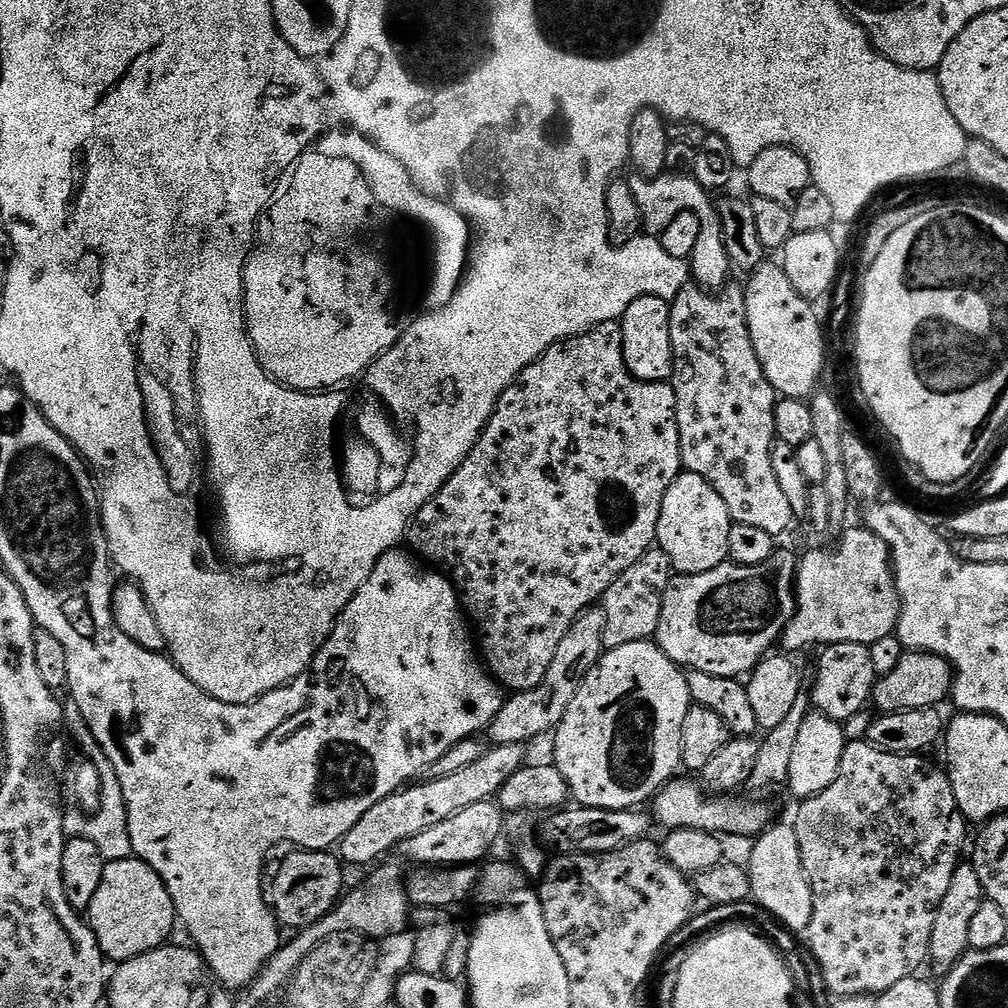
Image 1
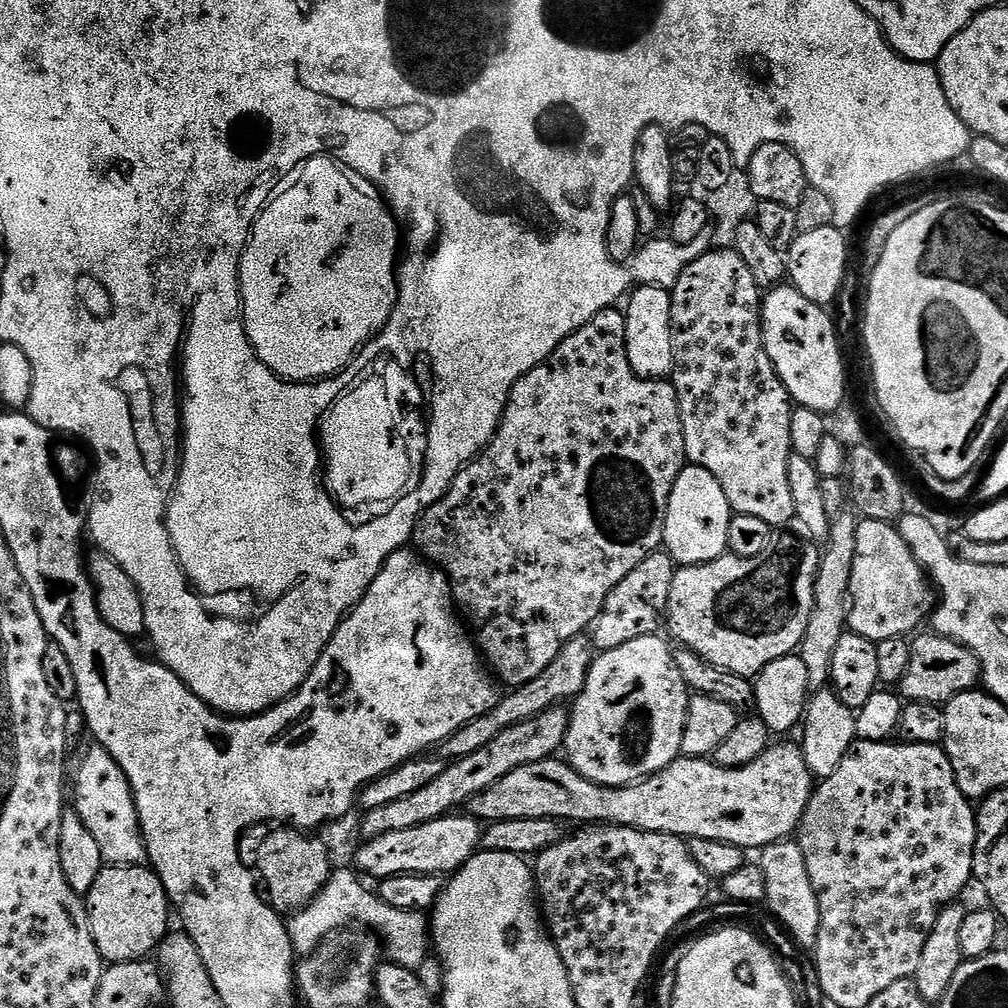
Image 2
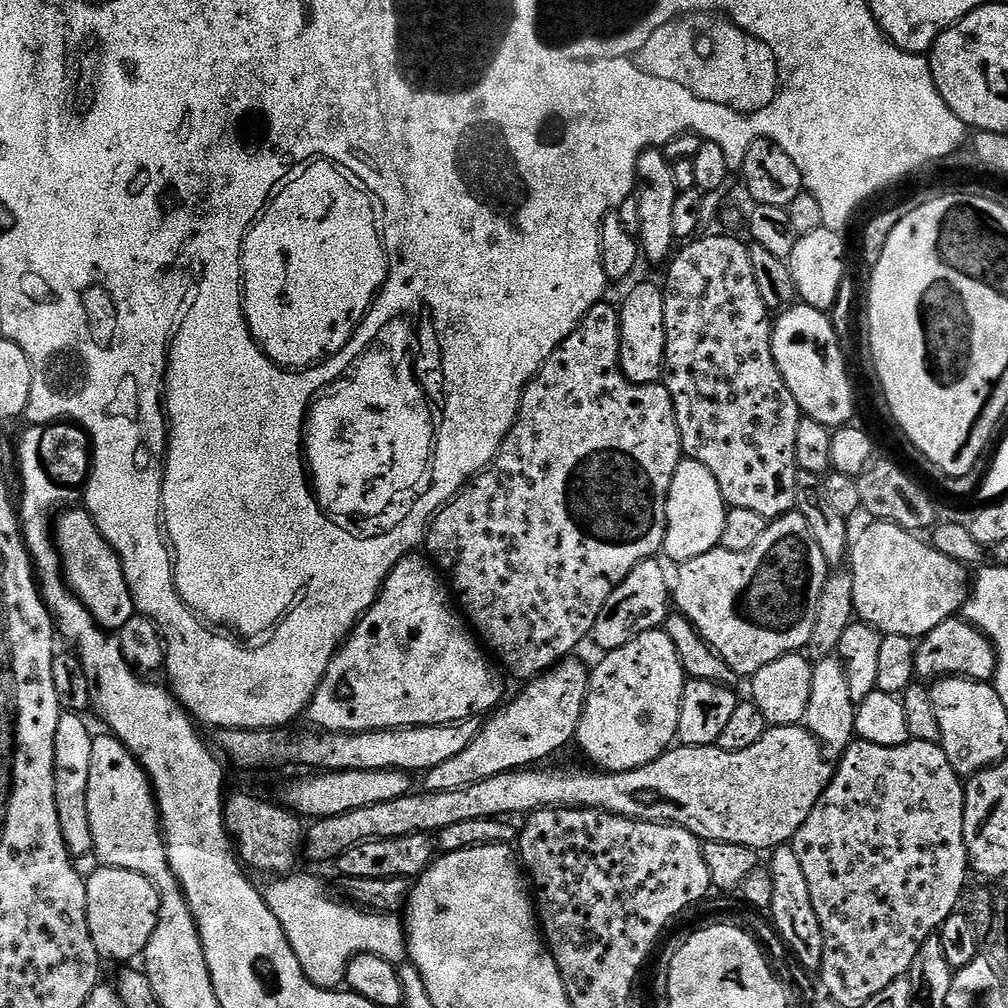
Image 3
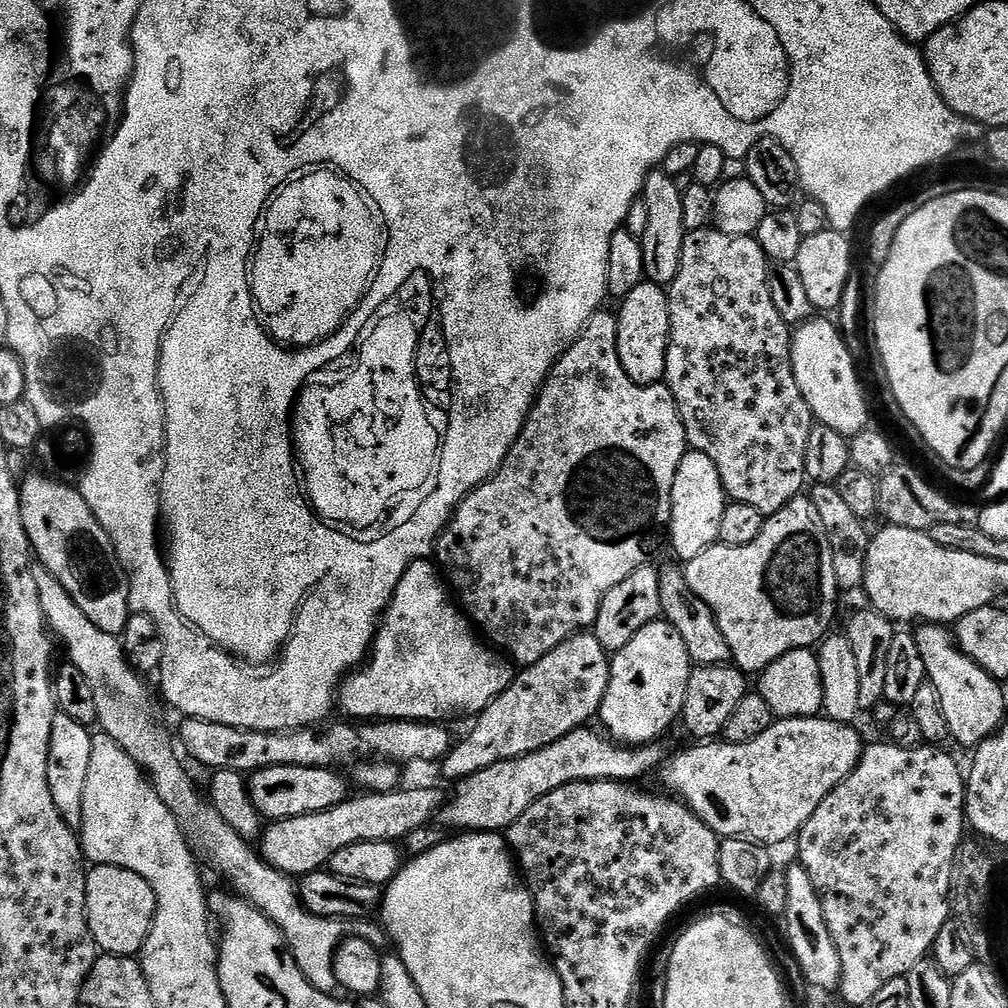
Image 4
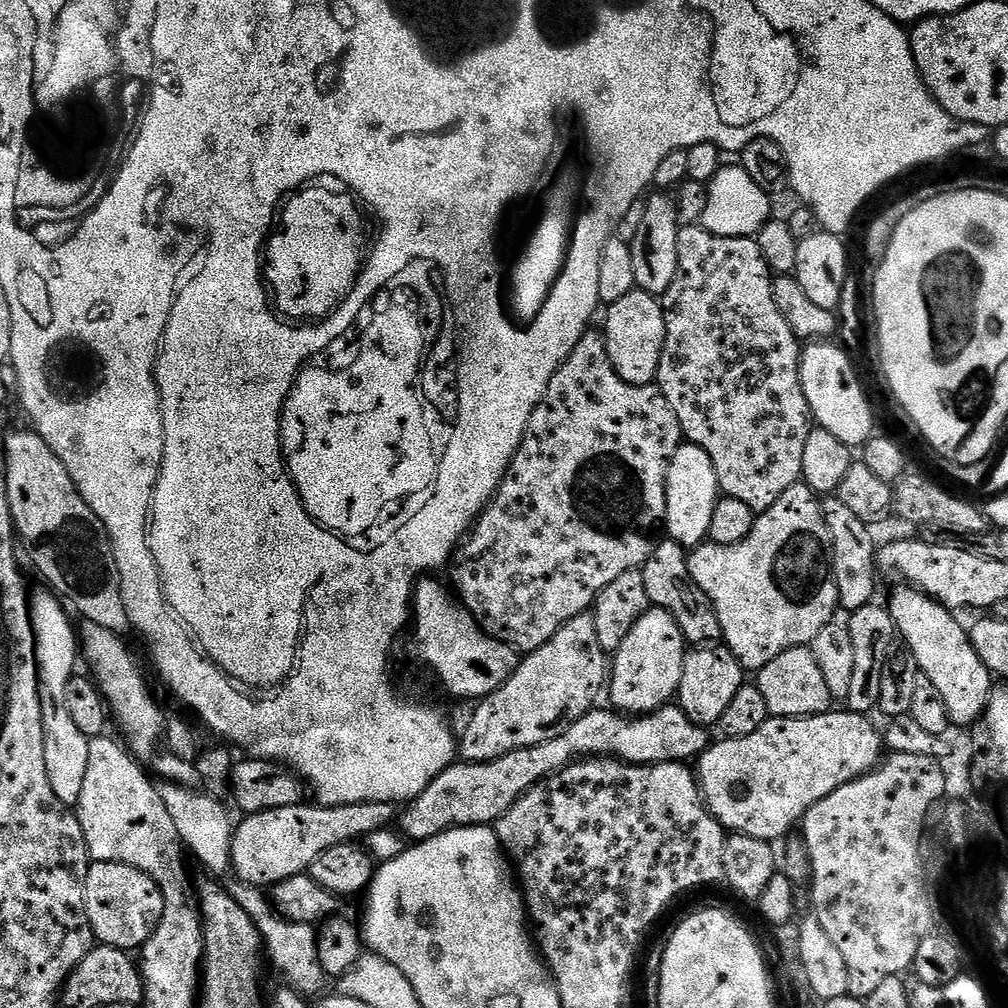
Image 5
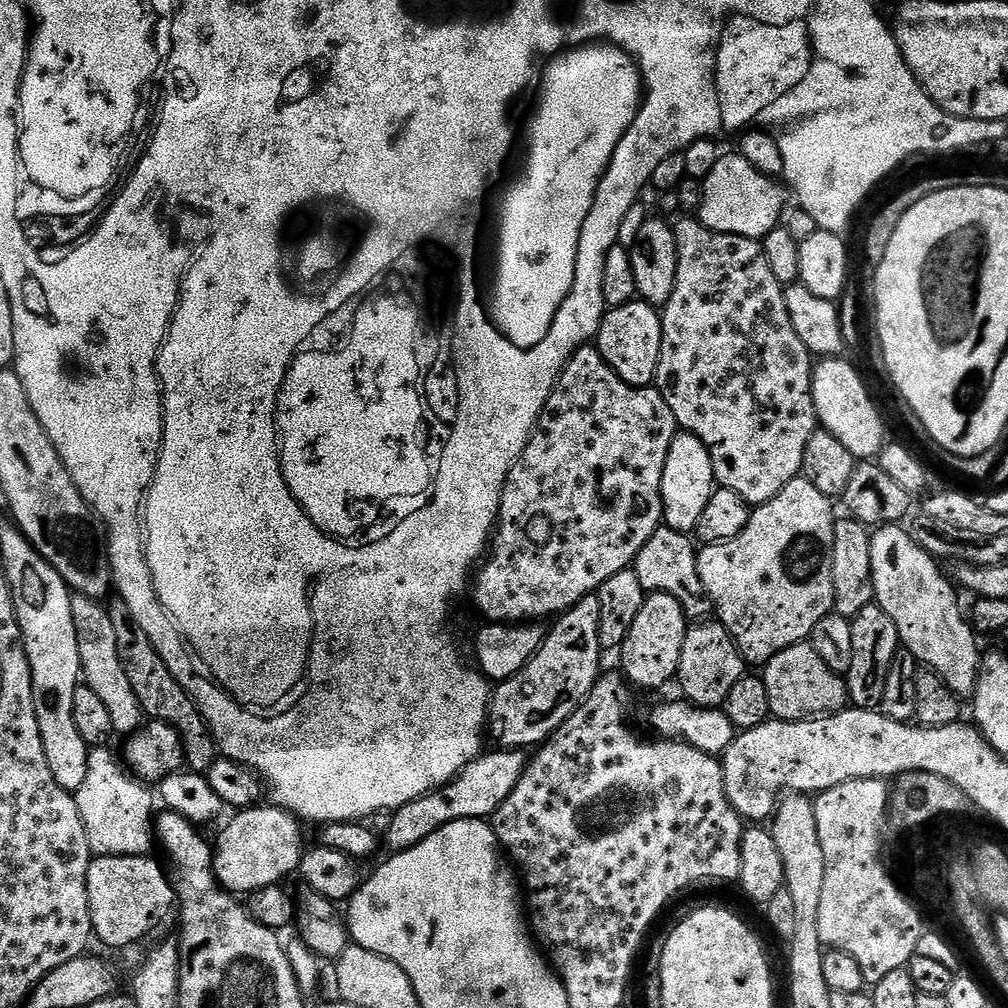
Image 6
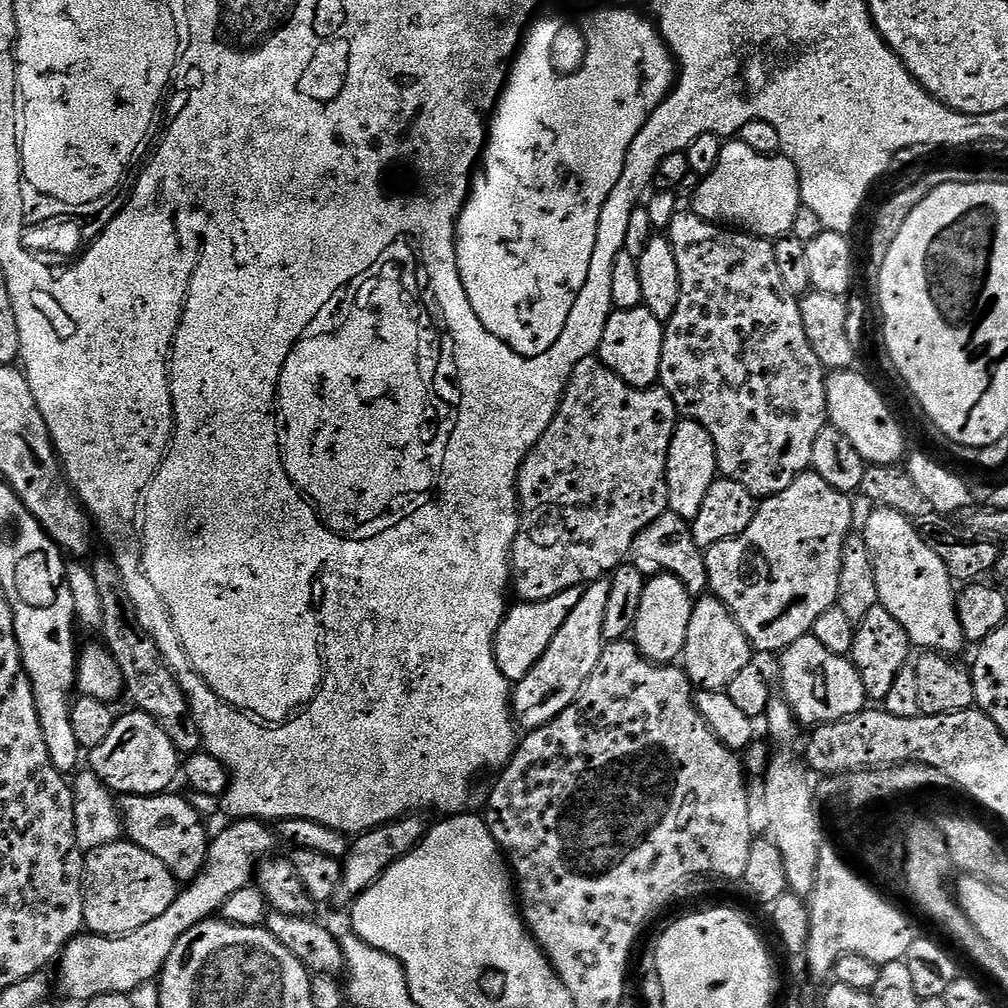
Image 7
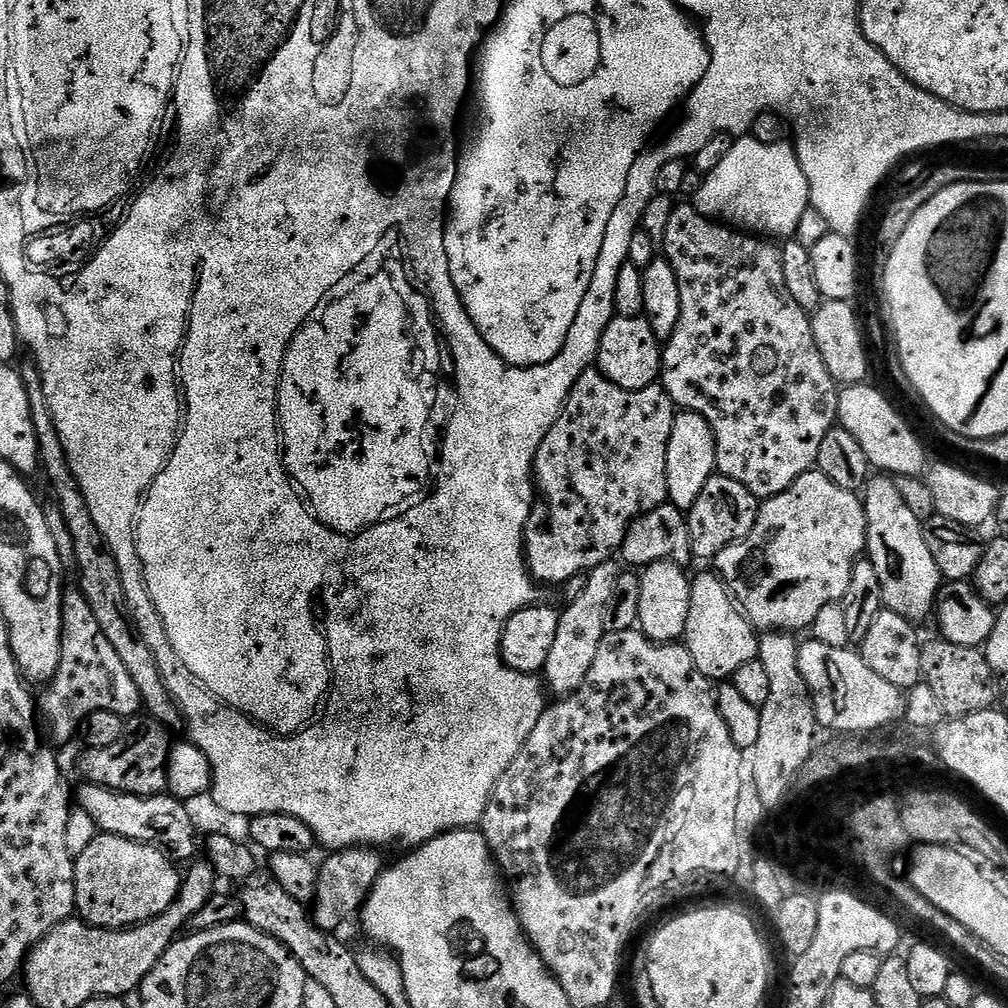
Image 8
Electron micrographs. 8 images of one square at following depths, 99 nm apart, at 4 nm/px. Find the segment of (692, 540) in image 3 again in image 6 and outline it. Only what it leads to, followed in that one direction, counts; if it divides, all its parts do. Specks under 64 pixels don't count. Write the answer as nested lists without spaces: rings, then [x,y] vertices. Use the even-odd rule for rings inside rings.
[[[681,431],[670,446],[670,454],[666,454],[666,466],[662,478],[663,523],[679,532],[695,533],[702,518],[702,510],[706,510],[706,502],[710,502],[715,484],[716,475],[706,446],[697,436]]]

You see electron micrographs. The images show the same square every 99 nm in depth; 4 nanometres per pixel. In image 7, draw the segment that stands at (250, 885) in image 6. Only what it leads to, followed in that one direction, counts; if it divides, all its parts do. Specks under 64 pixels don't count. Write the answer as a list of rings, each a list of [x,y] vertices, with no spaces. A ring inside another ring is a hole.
[[[236,820],[217,836],[215,833],[202,862],[204,869],[177,891],[166,914],[125,936],[81,934],[64,947],[58,957],[60,969],[54,972],[58,992],[72,1000],[87,1002],[102,994],[130,994],[138,986],[153,983],[166,966],[166,958],[170,958],[174,946],[178,946],[178,938],[182,938],[186,930],[194,930],[203,920],[213,919],[230,894],[253,883],[256,865],[271,857],[272,847],[277,844],[273,829],[258,820]]]

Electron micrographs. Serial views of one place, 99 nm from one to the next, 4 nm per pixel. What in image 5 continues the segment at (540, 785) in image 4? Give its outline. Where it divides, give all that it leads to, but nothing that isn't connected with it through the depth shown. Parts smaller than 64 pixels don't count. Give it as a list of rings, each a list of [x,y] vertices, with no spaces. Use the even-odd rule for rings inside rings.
[[[669,702],[663,708],[643,716],[617,714],[611,707],[600,707],[593,707],[592,711],[578,718],[574,726],[562,730],[558,738],[550,738],[550,742],[538,742],[538,746],[514,750],[490,762],[453,762],[430,782],[430,786],[426,786],[426,790],[422,790],[422,794],[412,799],[405,812],[403,809],[399,813],[399,831],[409,841],[419,842],[451,828],[495,825],[512,809],[520,796],[577,760],[615,758],[625,764],[678,764],[695,761],[708,749],[709,729],[690,722],[690,718],[686,718],[684,711],[675,703]]]

